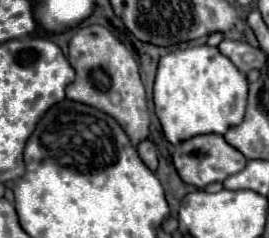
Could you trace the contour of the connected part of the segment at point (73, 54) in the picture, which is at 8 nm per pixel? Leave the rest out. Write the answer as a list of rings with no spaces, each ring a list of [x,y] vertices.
[[[99,25],[81,27],[69,41],[69,63],[75,69],[75,81],[67,87],[67,99],[91,105],[111,115],[123,127],[135,147],[149,137],[151,121],[137,61],[133,59],[131,51],[127,51],[127,47],[123,47],[123,43],[111,35],[111,31]]]

